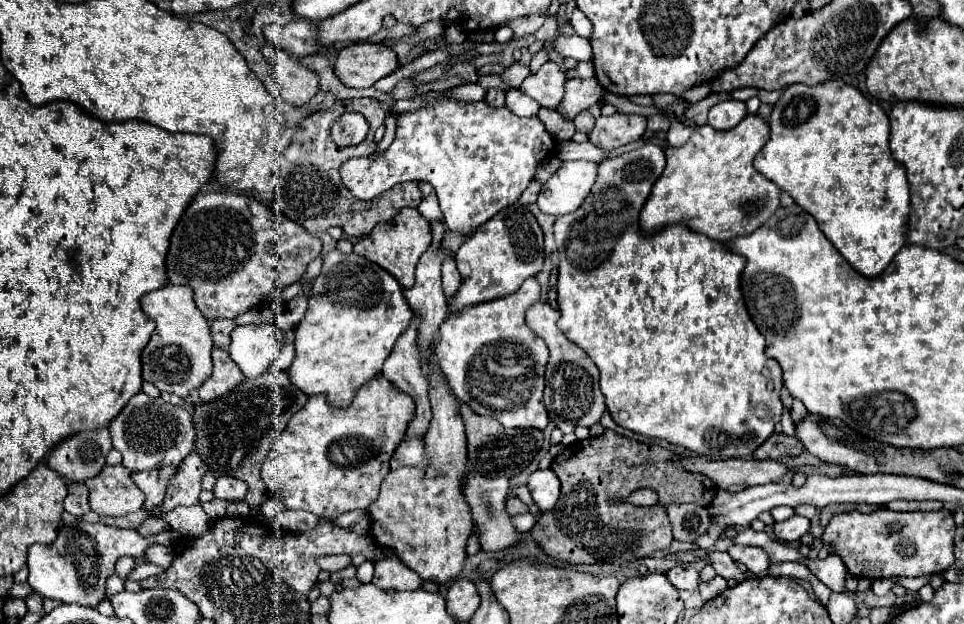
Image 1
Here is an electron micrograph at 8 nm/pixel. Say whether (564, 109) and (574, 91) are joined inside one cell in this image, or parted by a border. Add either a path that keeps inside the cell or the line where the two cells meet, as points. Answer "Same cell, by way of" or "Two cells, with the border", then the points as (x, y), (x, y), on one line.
Same cell, by way of (573, 101)

